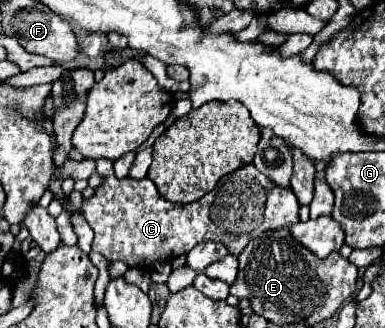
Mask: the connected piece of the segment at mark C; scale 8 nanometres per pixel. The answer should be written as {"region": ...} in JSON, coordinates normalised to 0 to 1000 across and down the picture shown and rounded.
{"region":[[[255,485],[249,503],[255,503],[249,521],[270,552],[249,576],[249,588],[234,607],[218,607],[218,619],[213,619],[223,674],[244,698],[239,765],[260,771],[281,796],[317,796],[332,814],[358,814],[358,820],[384,826],[410,796],[447,796],[468,777],[483,777],[519,735],[566,735],[592,759],[597,777],[623,784],[623,771],[634,765],[634,753],[644,747],[649,729],[675,723],[696,704],[753,692],[758,680],[774,680],[774,631],[779,625],[774,625],[769,595],[758,595],[753,576],[717,570],[660,503],[634,503],[618,521],[582,534],[545,588],[535,588],[525,607],[514,607],[504,619],[447,619],[447,613],[426,607],[384,540],[364,546],[364,552],[353,552],[343,540],[306,546],[296,534],[291,491],[281,491],[281,485]]]}

